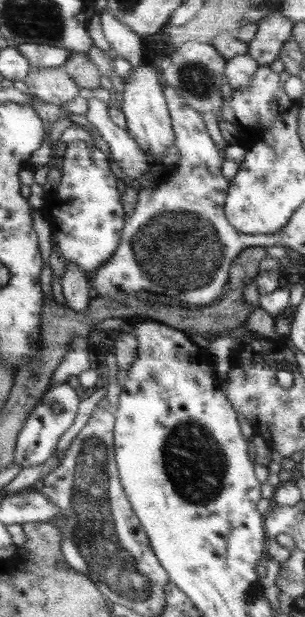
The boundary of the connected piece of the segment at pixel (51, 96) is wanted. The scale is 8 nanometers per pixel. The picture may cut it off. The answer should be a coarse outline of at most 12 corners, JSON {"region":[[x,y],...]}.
{"region":[[64,65],[31,68],[23,82],[61,107],[79,94]]}

